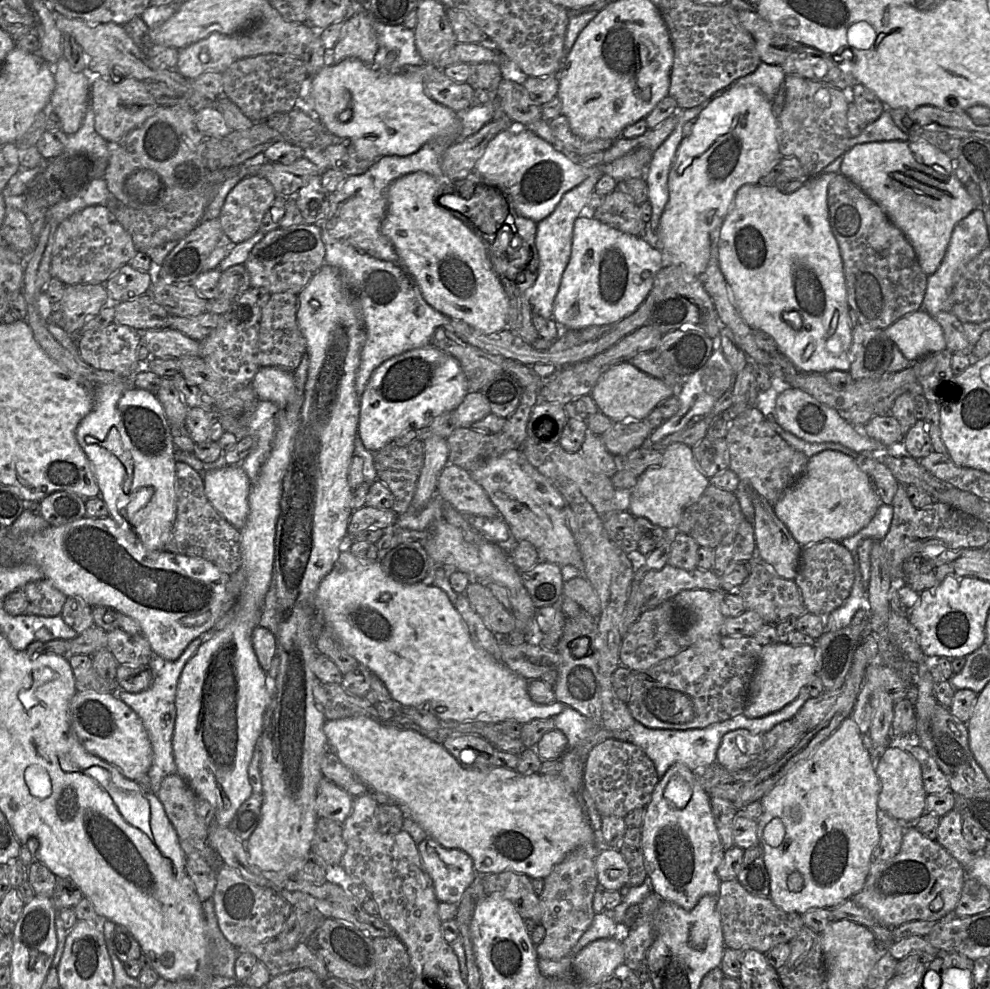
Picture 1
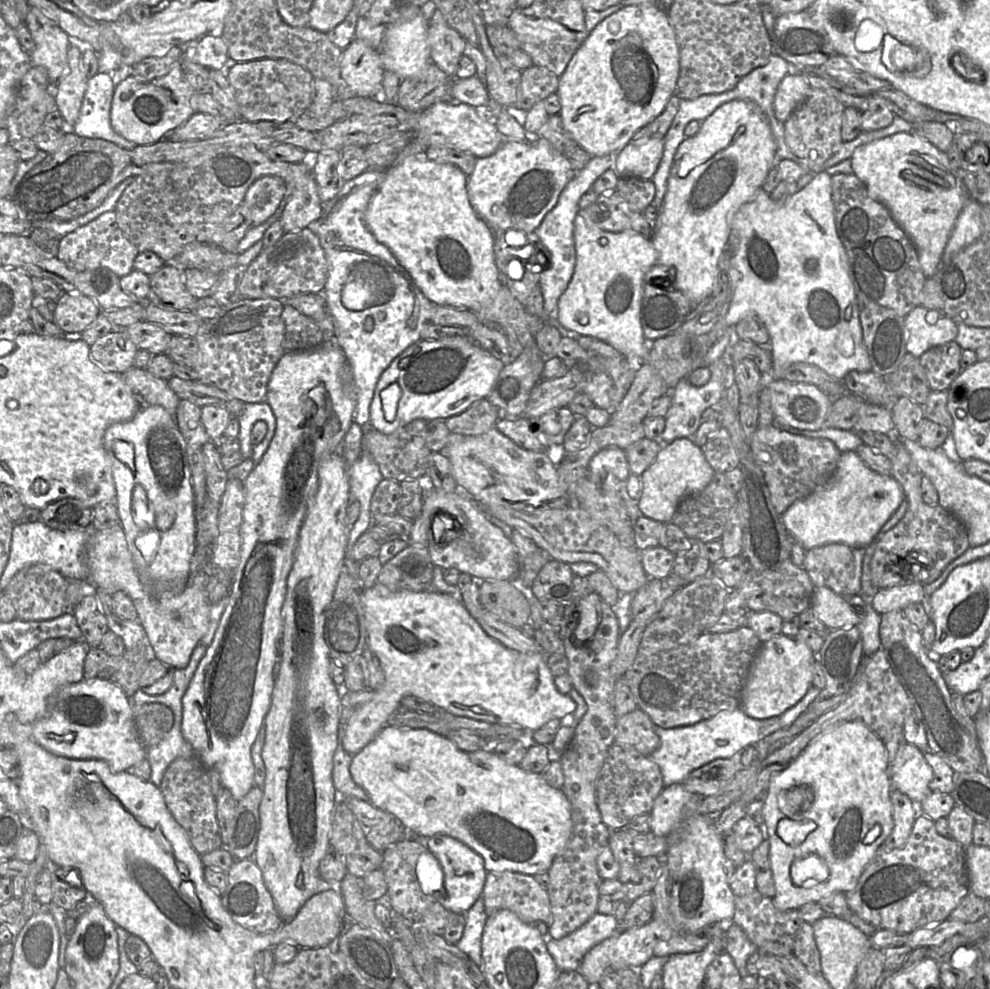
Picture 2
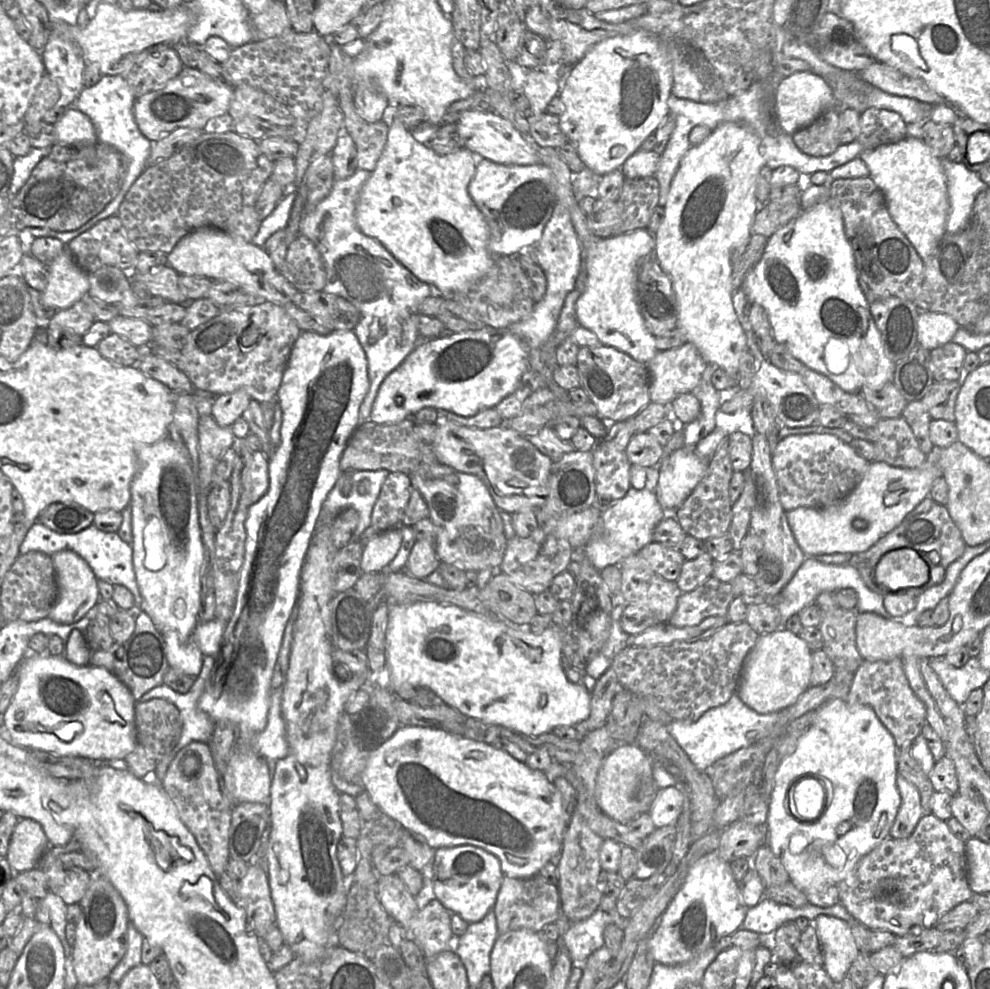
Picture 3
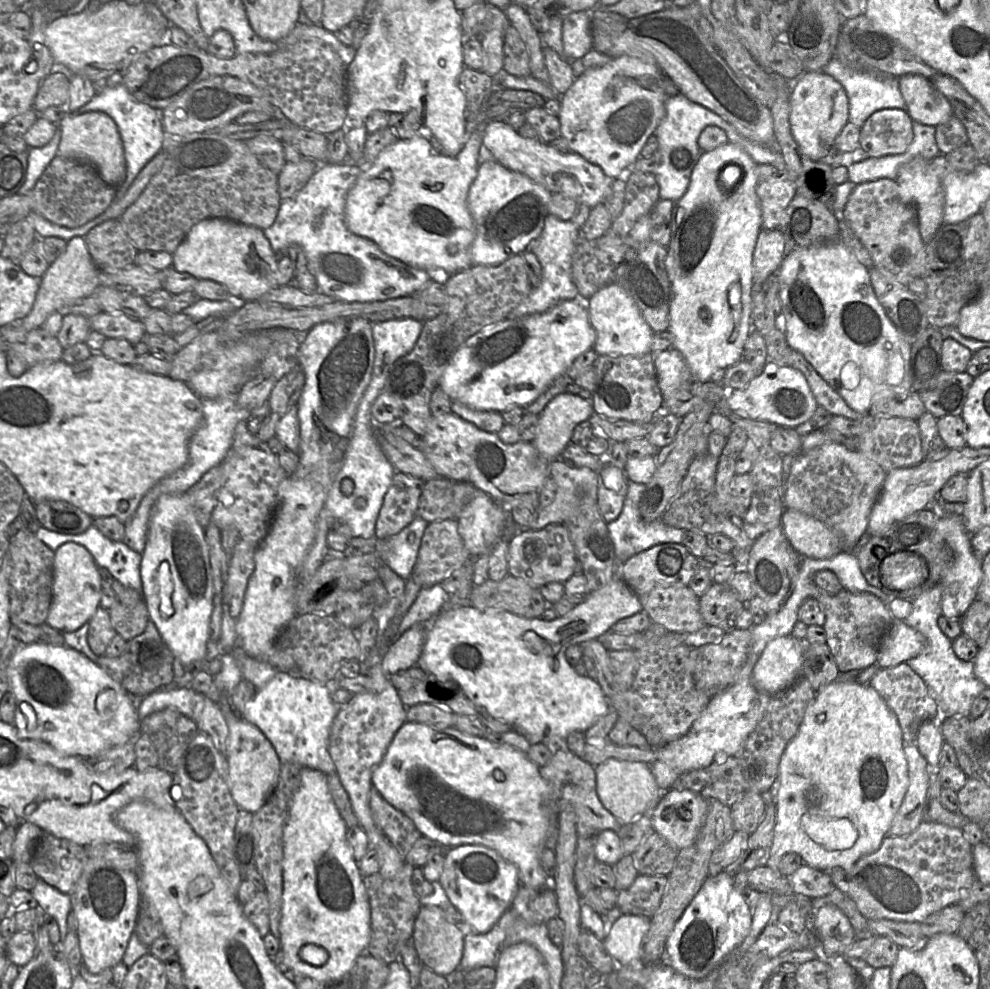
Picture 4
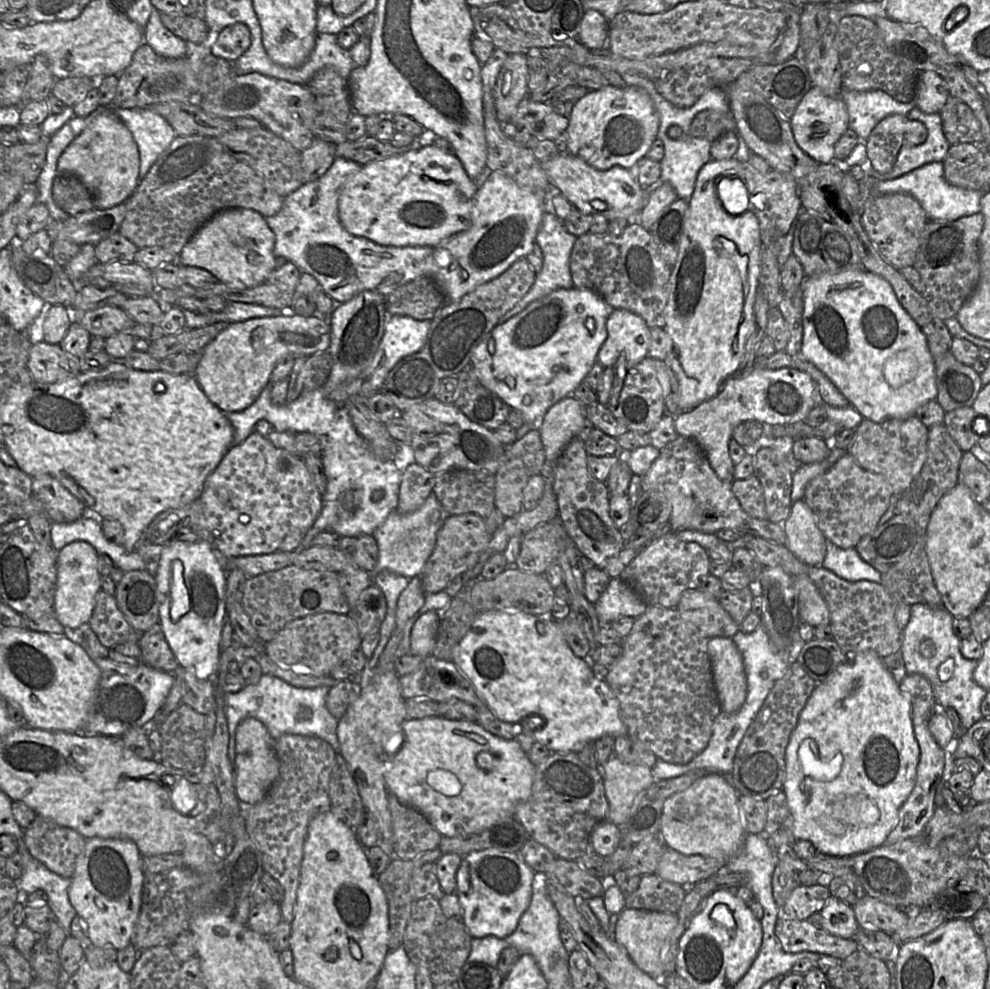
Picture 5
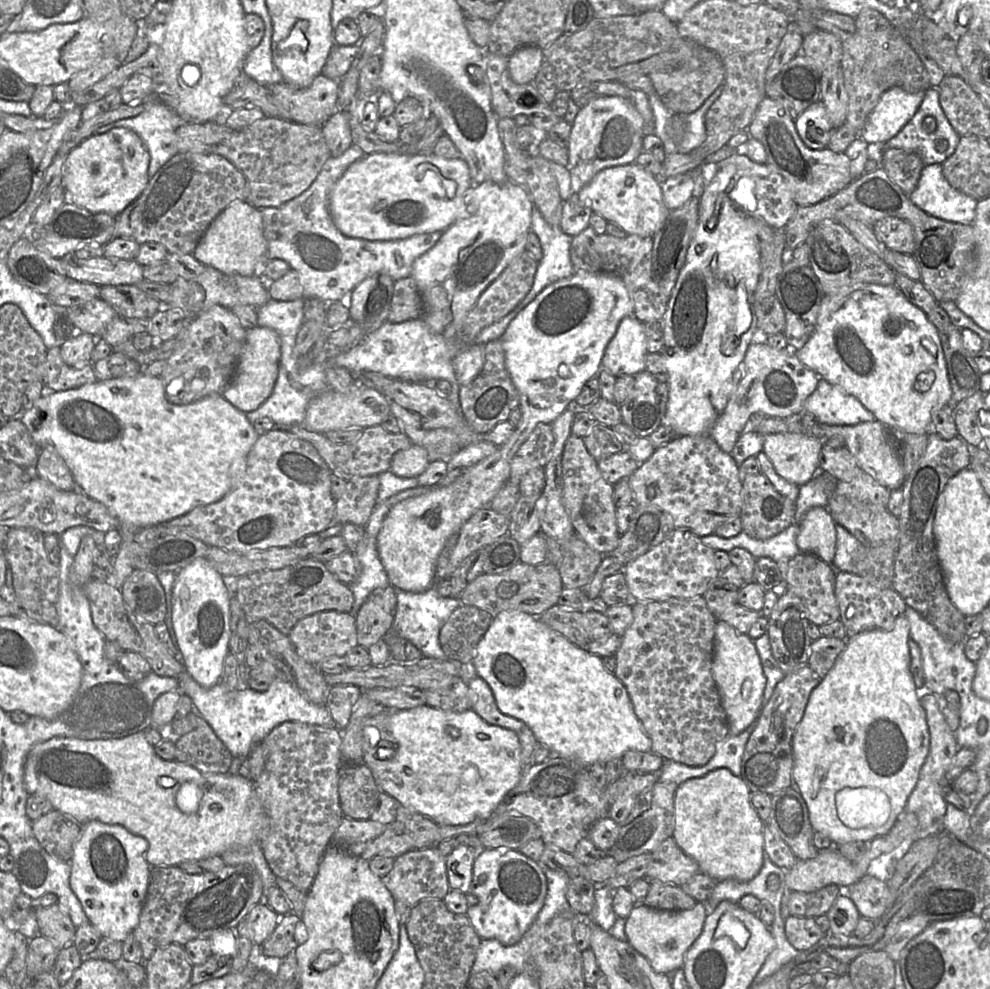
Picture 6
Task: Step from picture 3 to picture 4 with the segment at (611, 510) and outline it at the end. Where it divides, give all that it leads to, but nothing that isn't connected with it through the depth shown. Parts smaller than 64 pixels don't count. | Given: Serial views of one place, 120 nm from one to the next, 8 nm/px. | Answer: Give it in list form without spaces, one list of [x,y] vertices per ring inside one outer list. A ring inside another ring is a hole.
[[[629,480],[628,491],[624,501],[623,509],[619,517],[608,523],[608,531],[615,547],[615,557],[618,563],[625,563],[632,556],[661,543],[683,544],[687,531],[665,524],[662,519],[646,522],[642,519],[639,511],[641,496],[646,489],[646,484]]]

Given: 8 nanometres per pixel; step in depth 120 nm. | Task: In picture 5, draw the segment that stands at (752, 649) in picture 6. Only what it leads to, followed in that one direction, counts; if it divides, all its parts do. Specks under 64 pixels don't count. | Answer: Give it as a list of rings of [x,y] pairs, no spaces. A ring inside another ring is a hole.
[[[729,637],[710,638],[708,652],[721,709],[725,713],[735,713],[742,707],[747,696],[743,657]]]

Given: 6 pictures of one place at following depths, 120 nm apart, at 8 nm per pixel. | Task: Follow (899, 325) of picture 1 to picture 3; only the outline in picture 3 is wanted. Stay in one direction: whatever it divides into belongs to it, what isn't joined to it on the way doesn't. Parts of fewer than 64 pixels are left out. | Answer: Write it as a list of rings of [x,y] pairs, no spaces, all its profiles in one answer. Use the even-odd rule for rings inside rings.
[[[921,311],[917,319],[917,342],[931,351],[952,342],[959,328],[959,324],[950,315]]]

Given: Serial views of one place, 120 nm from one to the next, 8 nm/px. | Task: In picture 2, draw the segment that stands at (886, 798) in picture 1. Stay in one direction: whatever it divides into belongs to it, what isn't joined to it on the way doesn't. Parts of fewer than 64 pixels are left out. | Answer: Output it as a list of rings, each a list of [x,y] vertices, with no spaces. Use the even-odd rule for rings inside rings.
[[[908,743],[899,747],[890,771],[891,790],[896,788],[921,804],[931,792],[928,784],[932,776],[932,768],[918,747]]]

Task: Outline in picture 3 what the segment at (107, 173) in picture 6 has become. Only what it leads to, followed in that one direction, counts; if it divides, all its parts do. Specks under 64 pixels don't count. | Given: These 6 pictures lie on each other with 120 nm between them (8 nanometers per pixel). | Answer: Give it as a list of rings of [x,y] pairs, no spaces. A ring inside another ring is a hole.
[[[74,106],[69,107],[64,117],[54,126],[56,129],[56,143],[81,146],[98,141],[91,119]]]

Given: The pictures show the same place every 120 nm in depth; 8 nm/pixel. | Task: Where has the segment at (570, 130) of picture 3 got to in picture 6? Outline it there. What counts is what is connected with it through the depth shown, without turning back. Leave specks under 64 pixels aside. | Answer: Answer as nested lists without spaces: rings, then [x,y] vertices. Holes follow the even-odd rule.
[[[613,96],[591,100],[580,108],[571,125],[567,149],[572,193],[577,193],[604,169],[634,163],[643,151],[645,123],[629,99]]]

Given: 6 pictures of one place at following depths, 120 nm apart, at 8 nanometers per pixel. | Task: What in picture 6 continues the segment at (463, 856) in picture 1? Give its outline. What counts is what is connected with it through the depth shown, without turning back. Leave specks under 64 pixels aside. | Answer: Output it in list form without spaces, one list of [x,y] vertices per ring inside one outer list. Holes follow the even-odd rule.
[[[487,849],[473,864],[473,878],[466,893],[468,916],[481,939],[496,939],[506,946],[520,941],[542,909],[547,893],[543,866],[518,850]]]

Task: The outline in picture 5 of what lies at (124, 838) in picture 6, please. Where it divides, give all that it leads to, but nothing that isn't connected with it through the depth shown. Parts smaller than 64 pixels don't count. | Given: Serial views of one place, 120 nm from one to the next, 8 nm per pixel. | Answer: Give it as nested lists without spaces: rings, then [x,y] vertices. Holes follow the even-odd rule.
[[[86,839],[70,878],[69,899],[87,929],[91,944],[121,950],[131,943],[142,902],[143,856],[130,839]]]

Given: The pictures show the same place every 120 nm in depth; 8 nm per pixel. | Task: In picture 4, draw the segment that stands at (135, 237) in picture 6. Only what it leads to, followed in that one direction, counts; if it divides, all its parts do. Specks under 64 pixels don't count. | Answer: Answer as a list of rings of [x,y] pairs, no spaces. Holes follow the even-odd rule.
[[[210,131],[192,133],[180,138],[166,137],[164,150],[167,152],[167,157],[162,167],[151,178],[138,199],[127,208],[120,218],[129,239],[138,251],[166,251],[173,254],[180,243],[184,240],[190,229],[197,223],[208,218],[230,219],[245,225],[255,226],[262,230],[265,230],[274,223],[282,200],[279,195],[277,175],[259,162],[259,160],[250,152],[245,141],[231,139],[222,136],[217,132]]]

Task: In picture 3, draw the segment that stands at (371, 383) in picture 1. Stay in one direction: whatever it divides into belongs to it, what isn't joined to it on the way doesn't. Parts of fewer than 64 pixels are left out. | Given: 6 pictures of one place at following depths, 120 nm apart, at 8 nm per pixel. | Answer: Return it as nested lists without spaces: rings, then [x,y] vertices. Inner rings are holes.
[[[483,328],[425,339],[383,380],[373,403],[370,419],[377,424],[395,424],[413,417],[424,407],[436,408],[441,413],[451,411],[461,416],[473,416],[485,408],[495,408],[503,398],[513,393],[528,369],[528,348],[508,330]]]

